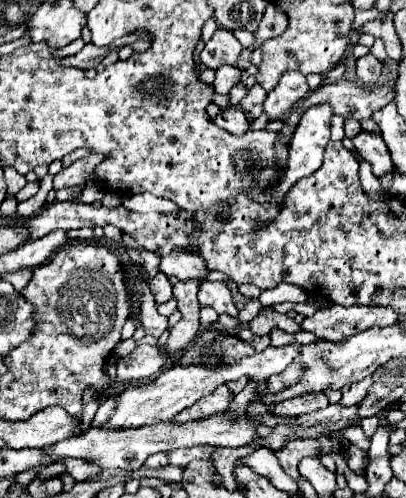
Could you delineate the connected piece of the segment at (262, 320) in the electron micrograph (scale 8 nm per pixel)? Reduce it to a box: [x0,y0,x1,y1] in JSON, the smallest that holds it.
[248,308,302,336]

